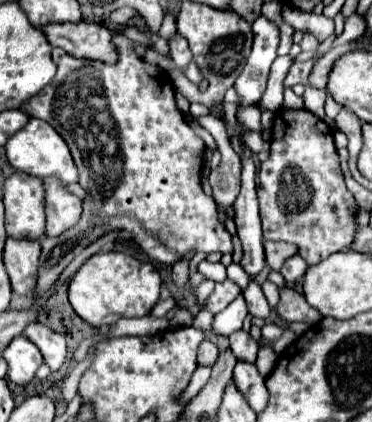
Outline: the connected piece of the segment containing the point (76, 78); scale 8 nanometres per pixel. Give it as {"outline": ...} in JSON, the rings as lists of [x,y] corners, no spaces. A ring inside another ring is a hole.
{"outline":[[[113,35],[113,43],[119,53],[119,61],[115,65],[93,59],[77,59],[67,55],[63,49],[53,49],[53,61],[57,63],[55,79],[21,107],[29,117],[51,123],[51,127],[55,127],[55,131],[59,131],[59,135],[67,141],[79,171],[79,185],[87,191],[79,223],[67,229],[63,235],[43,239],[37,293],[53,287],[57,275],[73,261],[73,251],[77,253],[89,247],[109,231],[123,231],[143,253],[149,255],[151,261],[159,261],[163,265],[173,265],[191,249],[205,253],[233,251],[231,235],[217,221],[215,201],[201,189],[205,143],[189,127],[185,115],[177,109],[173,81],[169,77],[157,77],[157,69],[135,53],[135,45],[127,37]],[[109,125],[115,125],[111,135]]]}

